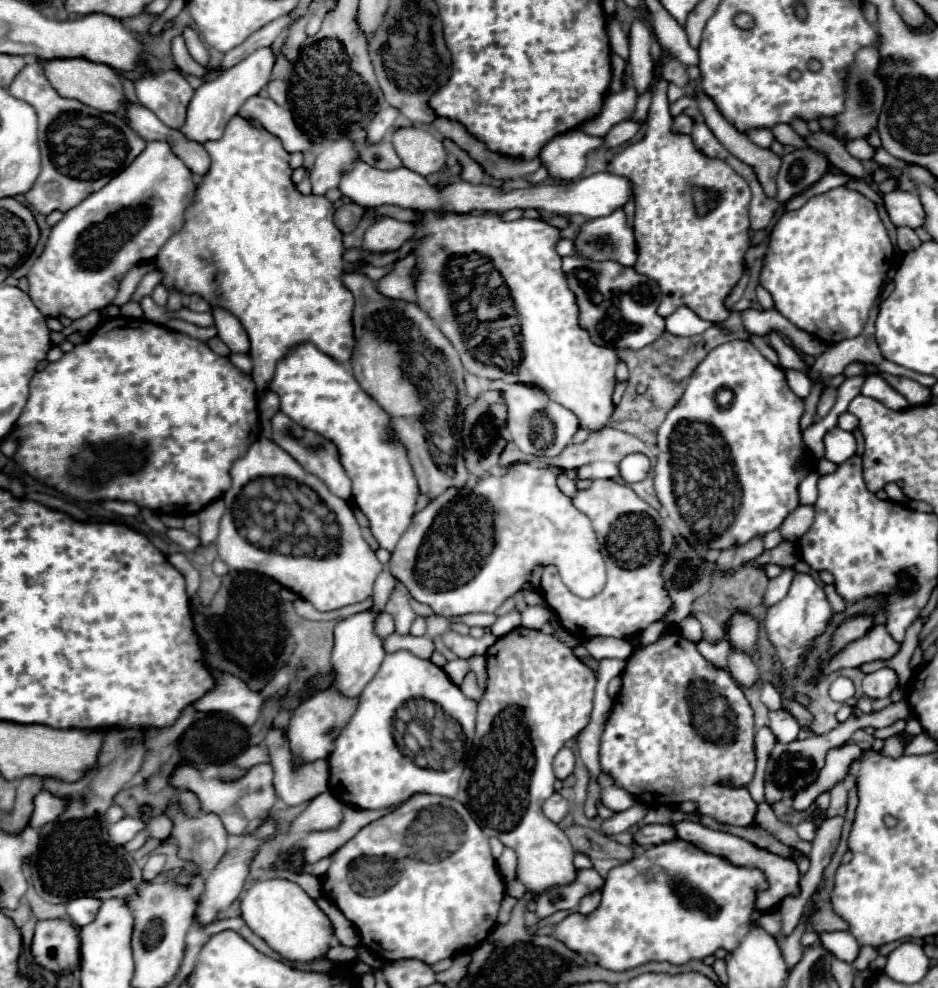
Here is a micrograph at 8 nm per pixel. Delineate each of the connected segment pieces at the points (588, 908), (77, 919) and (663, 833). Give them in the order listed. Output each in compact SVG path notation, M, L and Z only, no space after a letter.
M593 890L591 894L587 894L587 896L581 898L577 910L579 910L581 914L589 914L589 912L593 912L593 910L599 906L599 902L601 902L601 892L599 892L599 890Z
M87 896L75 898L67 904L67 916L73 920L75 926L83 928L95 920L99 906L101 906L101 900L97 898L87 898Z
M645 824L633 834L635 844L641 846L641 848L661 844L661 842L667 842L667 840L673 840L673 838L675 838L675 830L667 824Z

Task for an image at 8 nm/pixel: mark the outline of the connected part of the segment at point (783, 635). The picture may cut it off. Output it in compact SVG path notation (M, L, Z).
M795 574L787 596L769 608L767 618L765 618L765 628L767 628L769 640L775 644L777 652L781 656L783 668L789 678L799 668L801 656L807 652L811 640L825 630L825 624L831 618L831 614L833 614L833 610L825 598L823 588L809 574Z

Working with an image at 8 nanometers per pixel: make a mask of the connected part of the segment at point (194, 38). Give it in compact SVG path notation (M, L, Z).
M185 28L183 30L183 38L185 38L185 42L187 42L187 50L189 50L189 54L205 68L205 70L215 70L215 68L211 68L209 66L209 60L211 60L211 54L209 54L209 50L207 50L207 46L203 44L203 40L201 40L201 36L193 30L193 28Z

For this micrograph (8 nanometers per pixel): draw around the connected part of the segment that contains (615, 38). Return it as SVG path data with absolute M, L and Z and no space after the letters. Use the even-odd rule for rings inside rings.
M615 18L609 20L607 32L609 32L609 38L611 38L611 50L615 54L619 54L623 60L627 60L627 56L629 56L629 40L627 40L625 30L621 28L621 24Z

